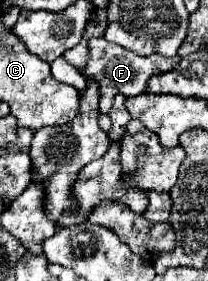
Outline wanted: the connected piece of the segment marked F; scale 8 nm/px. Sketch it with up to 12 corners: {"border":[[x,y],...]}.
{"border":[[105,38],[89,40],[83,76],[101,90],[99,108],[115,94],[139,96],[147,80],[169,72],[179,56],[139,56]]}

